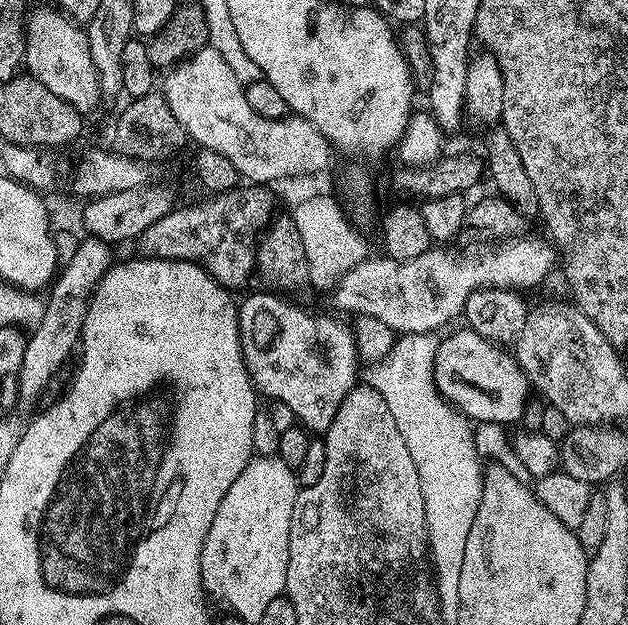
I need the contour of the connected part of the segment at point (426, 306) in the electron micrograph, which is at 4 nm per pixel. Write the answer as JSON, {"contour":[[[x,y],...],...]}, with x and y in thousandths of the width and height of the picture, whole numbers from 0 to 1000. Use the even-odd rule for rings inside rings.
{"contour":[[[820,379],[804,386],[788,387],[785,392],[768,392],[774,395],[748,395],[744,402],[736,402],[731,408],[721,408],[720,403],[710,402],[717,398],[686,398],[669,405],[669,411],[656,411],[654,414],[624,414],[619,411],[607,411],[608,414],[596,414],[586,411],[573,424],[567,424],[554,437],[548,437],[548,443],[530,461],[532,485],[545,498],[561,498],[565,506],[576,502],[591,502],[592,507],[602,507],[605,514],[611,514],[613,520],[623,523],[627,531],[643,536],[654,536],[656,533],[675,533],[677,530],[691,533],[704,523],[709,517],[717,517],[723,509],[734,506],[742,494],[742,483],[745,475],[752,475],[752,469],[769,466],[774,459],[804,459],[807,462],[833,462],[831,459],[850,459],[876,432],[882,427],[882,402],[885,408],[885,395],[881,387],[863,382],[831,382],[833,379]]]}

